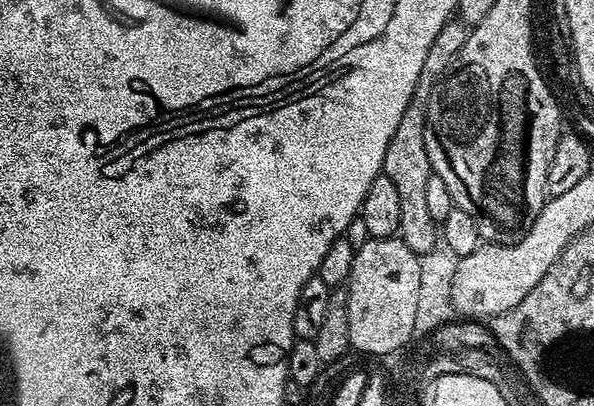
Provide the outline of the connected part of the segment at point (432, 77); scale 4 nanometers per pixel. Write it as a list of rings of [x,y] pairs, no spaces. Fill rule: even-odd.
[[[459,19],[448,21],[442,27],[442,31],[438,31],[434,43],[430,43],[430,51],[426,51],[426,59],[422,63],[422,75],[418,75],[416,90],[412,92],[406,111],[402,111],[402,119],[390,139],[390,147],[386,147],[382,173],[394,182],[394,187],[398,190],[398,208],[402,210],[402,223],[398,236],[406,243],[406,247],[410,247],[410,251],[428,251],[438,245],[438,223],[430,219],[430,207],[426,203],[426,183],[430,183],[430,179],[434,176],[424,138],[426,110],[432,89],[437,81],[453,68],[458,51],[466,43],[469,32],[469,26]]]

